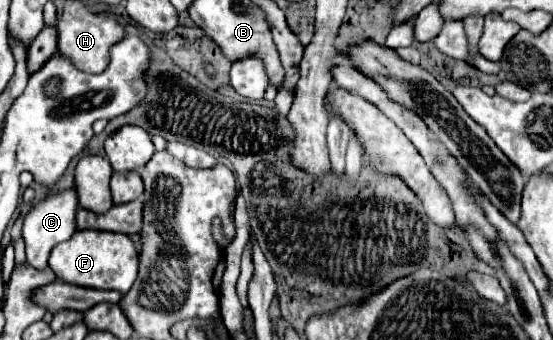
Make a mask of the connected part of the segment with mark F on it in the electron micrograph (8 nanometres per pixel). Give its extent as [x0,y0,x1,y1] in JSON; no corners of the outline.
[49,229,139,293]

